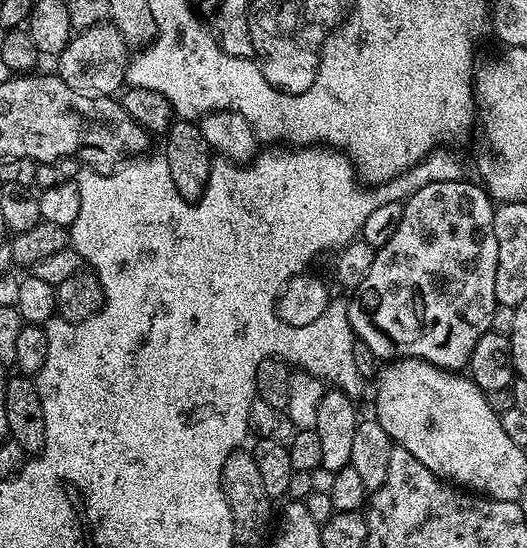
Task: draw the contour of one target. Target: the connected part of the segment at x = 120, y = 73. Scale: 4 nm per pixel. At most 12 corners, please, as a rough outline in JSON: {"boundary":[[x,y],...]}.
{"boundary":[[111,21],[76,31],[55,60],[70,89],[112,97],[130,48]]}

